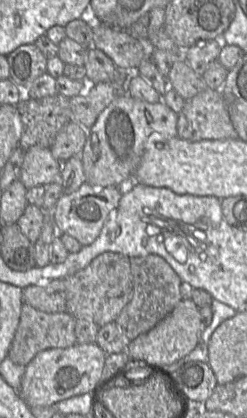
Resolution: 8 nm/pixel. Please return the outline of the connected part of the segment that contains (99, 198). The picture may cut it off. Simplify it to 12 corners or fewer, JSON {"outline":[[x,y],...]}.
{"outline":[[85,182],[51,211],[60,231],[92,244],[126,187]]}

